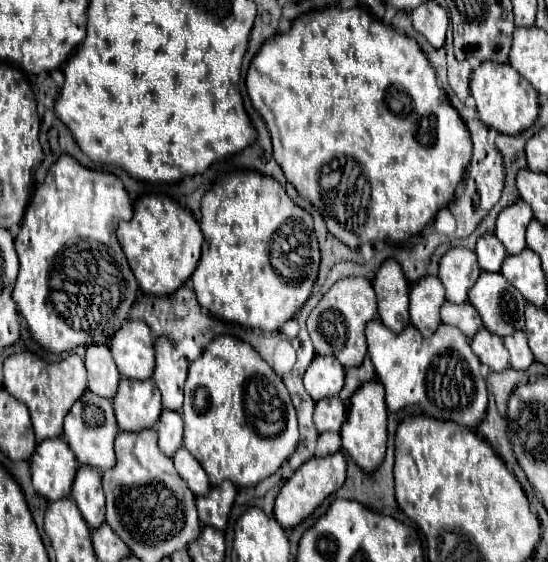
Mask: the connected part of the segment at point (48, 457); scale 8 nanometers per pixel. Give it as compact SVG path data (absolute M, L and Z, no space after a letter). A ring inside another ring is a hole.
M63 438L43 440L31 456L33 488L45 500L55 502L71 494L79 462Z

